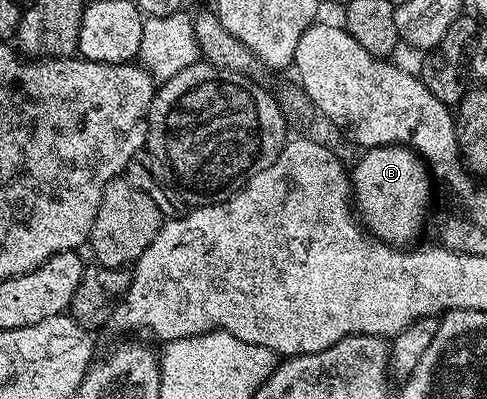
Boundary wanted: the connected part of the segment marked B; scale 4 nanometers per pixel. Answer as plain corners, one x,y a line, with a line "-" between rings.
403,144
370,148
363,155
356,169
353,167
350,172
354,208
363,227
386,244
411,245
424,224
428,199
432,196
429,169
411,148

